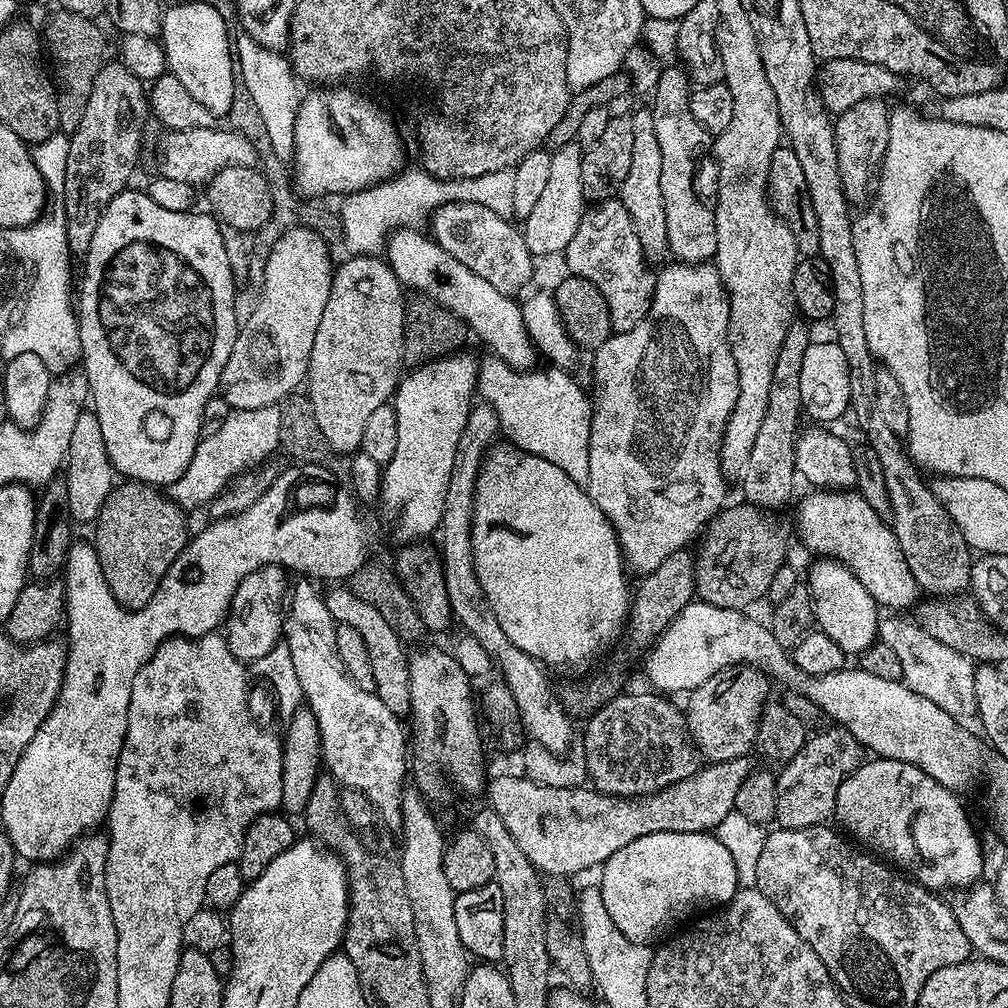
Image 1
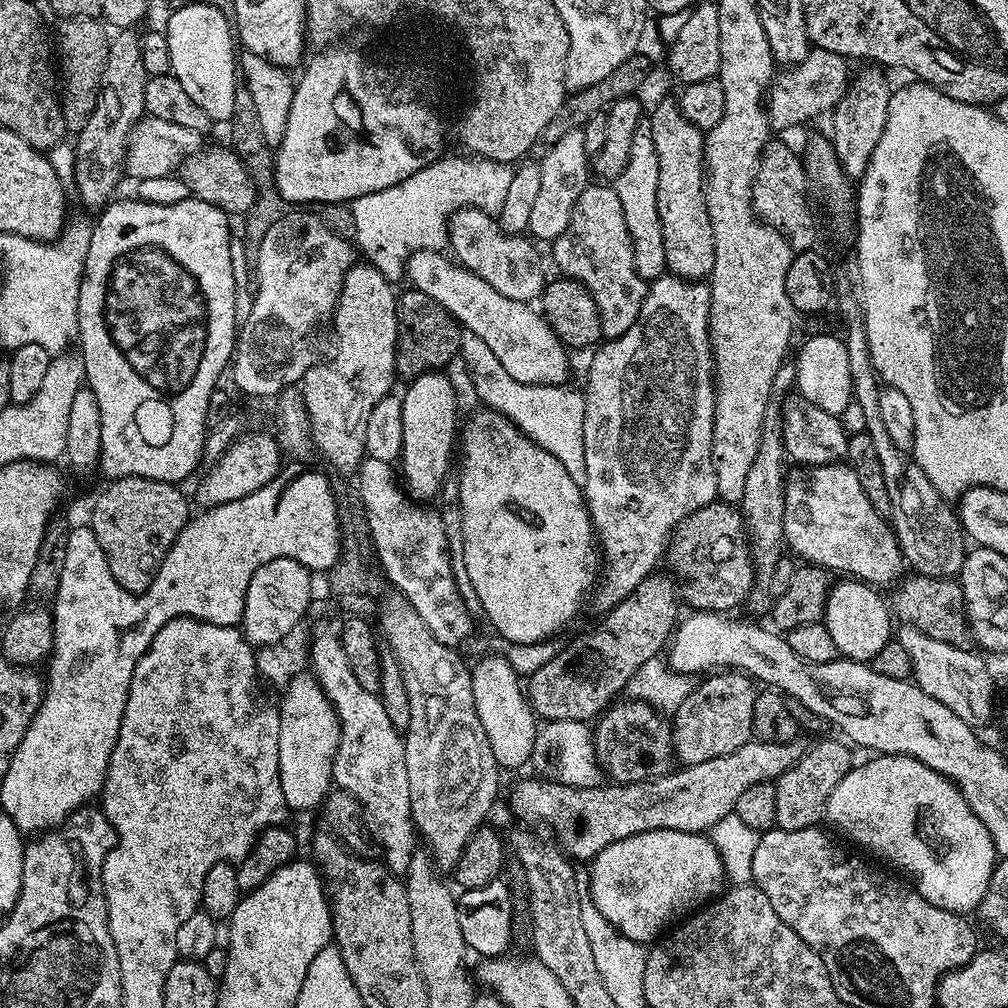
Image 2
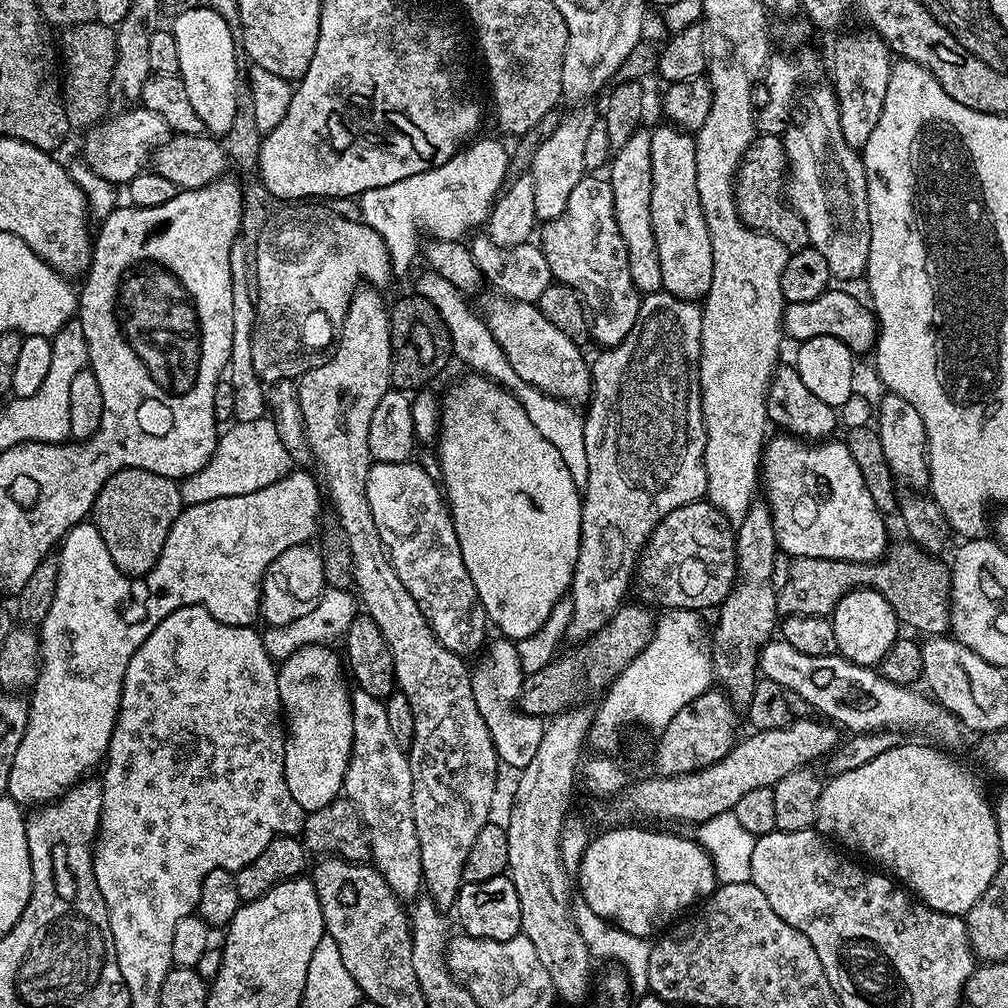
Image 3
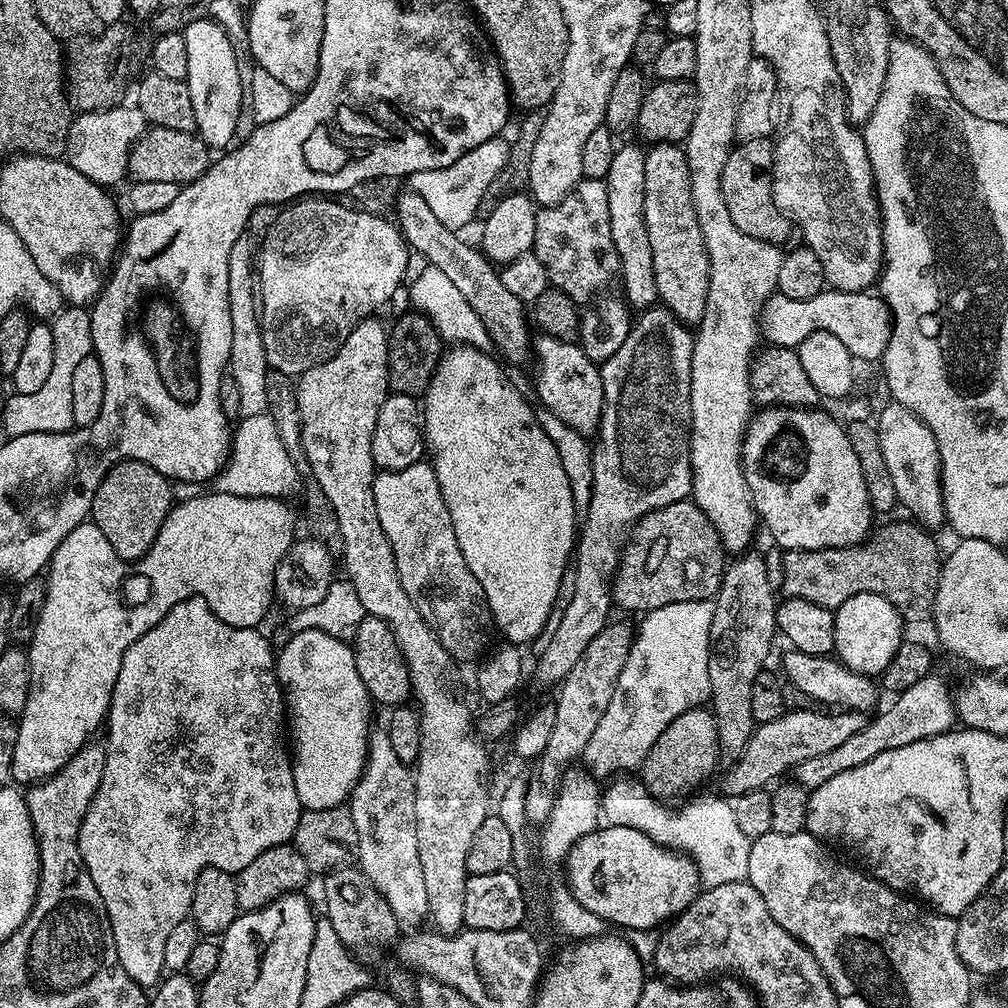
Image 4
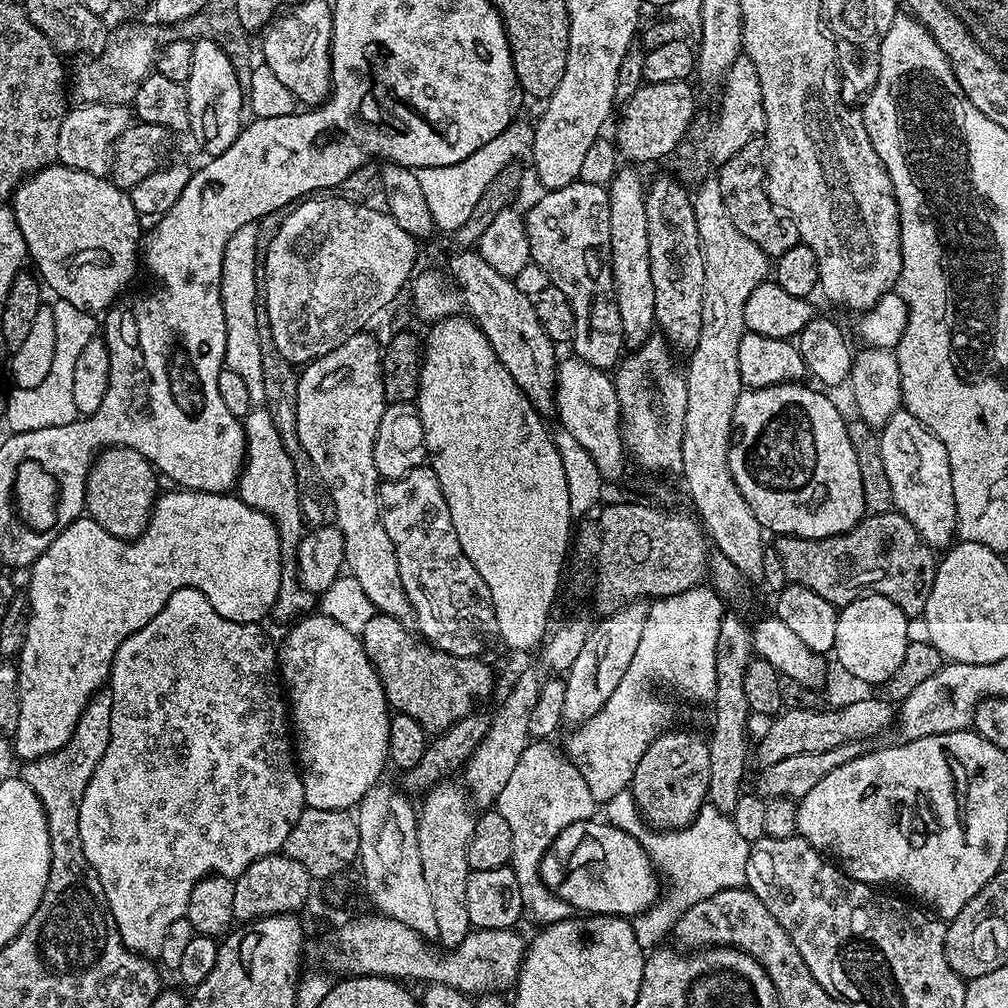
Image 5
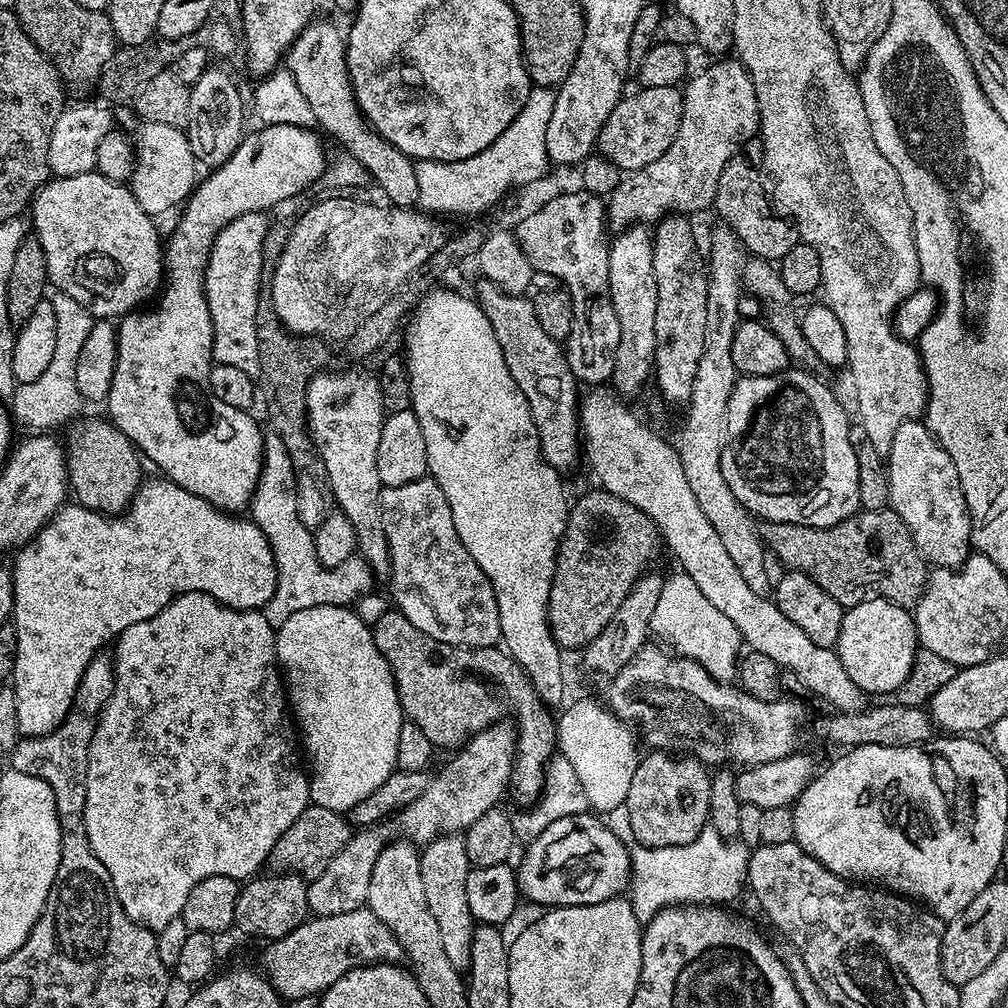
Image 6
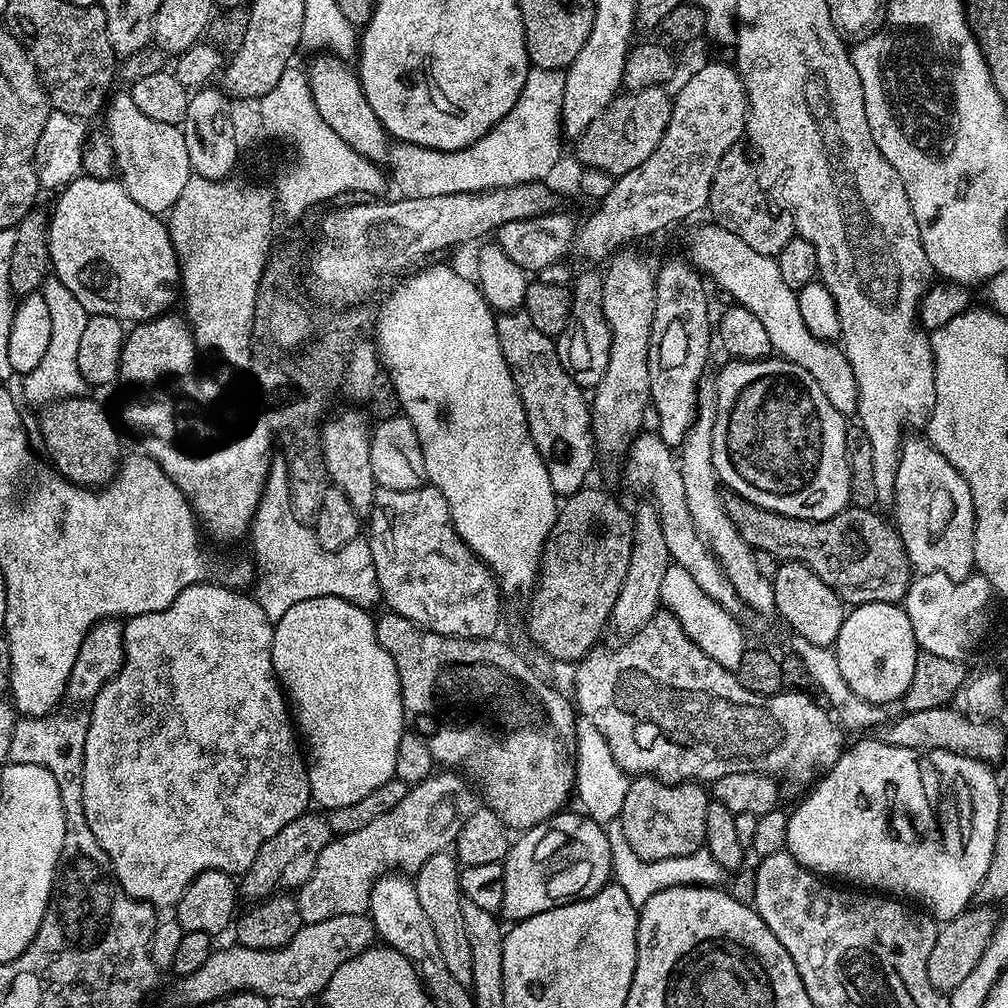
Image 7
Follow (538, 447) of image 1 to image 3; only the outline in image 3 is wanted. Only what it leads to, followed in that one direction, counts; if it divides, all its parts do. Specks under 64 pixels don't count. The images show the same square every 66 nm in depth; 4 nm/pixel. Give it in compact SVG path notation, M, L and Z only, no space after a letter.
M426 270L417 280L415 291L426 298L438 310L442 322L446 322L446 330L452 339L452 355L458 361L465 364L465 369L494 380L497 384L507 385L514 390L522 410L526 410L530 422L534 422L534 427L542 433L542 438L546 442L554 445L554 450L562 454L562 462L566 462L566 470L570 470L570 478L574 478L576 487L584 489L588 471L586 470L586 438L584 437L583 415L573 405L567 404L565 400L559 400L553 396L548 396L544 392L539 392L537 388L530 387L529 384L522 384L517 376L510 375L508 359L506 354L494 342L494 334L485 326L483 317L476 314L468 306L463 293L459 292L452 283L447 282L438 273Z

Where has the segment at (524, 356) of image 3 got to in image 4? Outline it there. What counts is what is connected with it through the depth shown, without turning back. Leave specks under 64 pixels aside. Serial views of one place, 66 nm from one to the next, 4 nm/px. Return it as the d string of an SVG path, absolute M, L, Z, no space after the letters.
M545 334L535 337L534 360L535 356L536 392L544 403L543 407L584 436L595 437L604 405L604 387L597 361L590 359L579 343Z

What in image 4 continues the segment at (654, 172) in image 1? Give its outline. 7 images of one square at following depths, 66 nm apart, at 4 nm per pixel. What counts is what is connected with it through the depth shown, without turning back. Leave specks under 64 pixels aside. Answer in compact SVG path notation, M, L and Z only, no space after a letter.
M621 143L614 154L614 162L610 162L610 174L606 177L610 194L610 234L614 237L614 248L618 250L620 259L622 295L625 301L636 310L651 308L658 300L658 282L654 282L654 254L650 254L650 238L646 235L646 218L642 210L642 202L646 198L646 158L644 153L643 147Z

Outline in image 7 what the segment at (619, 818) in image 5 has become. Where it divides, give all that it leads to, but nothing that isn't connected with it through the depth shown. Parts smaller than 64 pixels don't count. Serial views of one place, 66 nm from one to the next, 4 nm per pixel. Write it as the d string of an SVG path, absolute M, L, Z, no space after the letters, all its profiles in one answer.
M612 820L604 828L606 838L610 842L610 854L612 855L612 875L615 883L626 890L630 902L637 906L644 904L646 898L658 894L658 890L666 890L670 886L686 886L687 884L703 884L705 886L720 886L725 882L726 869L714 862L714 854L710 854L707 847L700 848L694 854L686 854L682 858L662 858L661 860L643 860L634 854L625 831L622 830L622 822Z

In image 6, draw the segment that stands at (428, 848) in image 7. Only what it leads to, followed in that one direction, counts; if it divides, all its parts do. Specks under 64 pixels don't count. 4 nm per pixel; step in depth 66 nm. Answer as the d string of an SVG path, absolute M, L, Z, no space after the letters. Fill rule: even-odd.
M505 718L489 728L483 728L476 736L470 739L455 753L456 756L448 765L445 766L444 772L437 776L433 775L429 779L426 790L410 806L401 808L398 813L400 819L400 828L405 837L416 846L423 846L435 840L441 834L460 834L468 829L486 810L497 807L501 803L500 795L505 795L512 777L512 761L516 754L516 725L511 719ZM369 826L357 831L352 840L335 856L308 885L308 910L313 917L330 914L350 914L350 910L365 907L370 890L370 874L378 854L384 848L383 827Z

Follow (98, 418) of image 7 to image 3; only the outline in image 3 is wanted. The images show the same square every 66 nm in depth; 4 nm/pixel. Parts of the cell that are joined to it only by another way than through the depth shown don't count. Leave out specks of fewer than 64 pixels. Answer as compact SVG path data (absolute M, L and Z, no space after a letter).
M123 468L102 486L92 503L90 520L102 534L114 566L126 577L144 578L158 562L162 546L166 546L166 534L170 534L170 526L174 526L184 507L177 481L150 470Z

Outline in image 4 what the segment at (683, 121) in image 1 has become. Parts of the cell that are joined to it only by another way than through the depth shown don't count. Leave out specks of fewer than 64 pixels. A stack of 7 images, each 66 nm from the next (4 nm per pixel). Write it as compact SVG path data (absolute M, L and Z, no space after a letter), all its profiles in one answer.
M653 143L644 153L646 158L646 198L642 210L646 218L646 235L650 238L650 254L654 254L654 282L658 282L658 300L682 323L699 325L706 310L706 294L710 290L710 262L694 214L694 198L690 194L690 166L679 143Z

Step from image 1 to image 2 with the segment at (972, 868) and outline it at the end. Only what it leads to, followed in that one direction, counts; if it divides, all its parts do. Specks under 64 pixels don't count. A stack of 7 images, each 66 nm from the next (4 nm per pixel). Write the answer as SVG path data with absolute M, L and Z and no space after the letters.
M880 754L872 759L876 760L868 760L865 764L857 763L844 775L842 782L838 782L838 786L834 786L834 794L830 794L830 798L828 799L827 823L832 823L842 835L849 836L857 844L857 846L855 845L857 849L865 848L865 850L860 850L863 850L865 853L873 852L877 856L877 858L875 857L877 861L885 860L886 863L893 864L896 868L901 868L905 872L905 874L903 873L905 877L912 876L913 881L911 880L911 883L914 885L916 891L922 894L922 898L926 898L926 902L930 902L947 912L958 912L961 914L968 914L971 908L972 911L979 909L982 898L990 886L992 872L996 869L998 853L994 842L990 838L990 834L986 830L986 826L982 826L978 814L974 814L974 810L970 810L966 798L962 798L962 794L956 788L955 784L947 780L942 774L930 770L930 766L926 766L909 756Z

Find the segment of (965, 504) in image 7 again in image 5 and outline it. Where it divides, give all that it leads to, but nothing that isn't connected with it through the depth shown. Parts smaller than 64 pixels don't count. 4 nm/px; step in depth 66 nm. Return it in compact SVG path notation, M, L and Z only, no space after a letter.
M907 410L895 412L879 429L882 463L894 490L894 508L918 530L926 544L944 550L957 539L954 482L950 478L950 458L946 446L921 420Z

